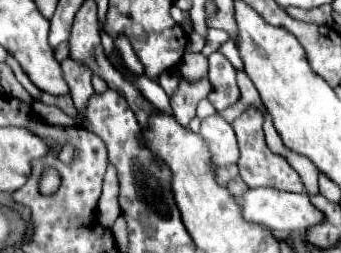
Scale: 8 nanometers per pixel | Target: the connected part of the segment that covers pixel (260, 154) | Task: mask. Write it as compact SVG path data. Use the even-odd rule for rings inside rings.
M248 107L240 117L234 119L232 129L238 137L238 147L240 147L240 161L238 161L238 175L244 179L248 187L272 187L280 191L292 191L300 193L304 191L304 183L300 175L294 171L294 167L288 163L286 157L274 153L264 139L264 113L258 107Z

